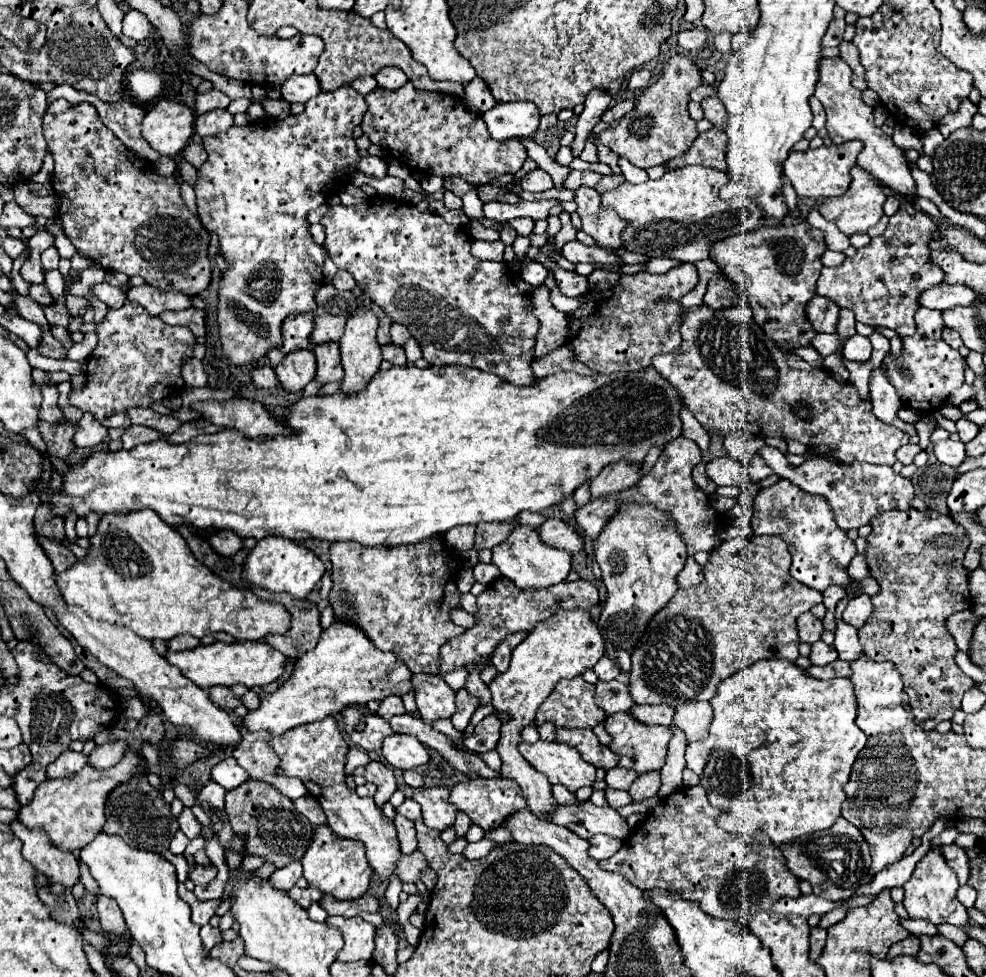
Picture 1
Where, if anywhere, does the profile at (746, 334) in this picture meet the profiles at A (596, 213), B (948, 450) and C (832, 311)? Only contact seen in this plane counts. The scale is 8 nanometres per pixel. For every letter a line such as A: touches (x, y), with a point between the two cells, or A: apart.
A: apart
B: apart
C: apart

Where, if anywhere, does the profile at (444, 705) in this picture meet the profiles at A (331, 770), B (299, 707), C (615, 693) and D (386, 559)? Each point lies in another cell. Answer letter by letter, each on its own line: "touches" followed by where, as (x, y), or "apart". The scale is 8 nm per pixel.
A: apart
B: touches (412, 684)
C: apart
D: touches (425, 674)

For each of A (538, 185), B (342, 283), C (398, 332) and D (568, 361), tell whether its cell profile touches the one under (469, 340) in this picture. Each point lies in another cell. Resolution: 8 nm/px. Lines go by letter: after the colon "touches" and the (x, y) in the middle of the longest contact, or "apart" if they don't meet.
A: apart
B: touches (351, 275)
C: touches (405, 327)
D: touches (531, 368)

